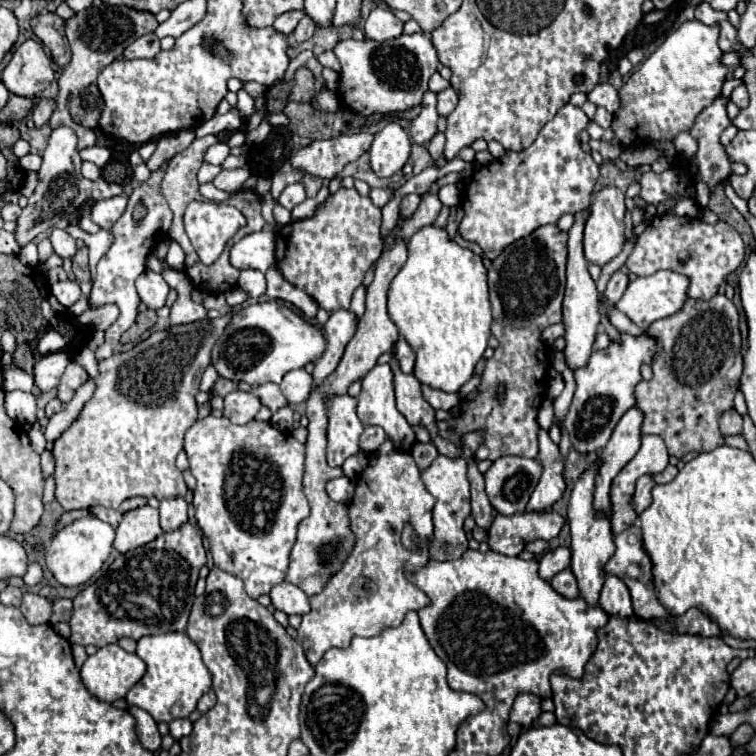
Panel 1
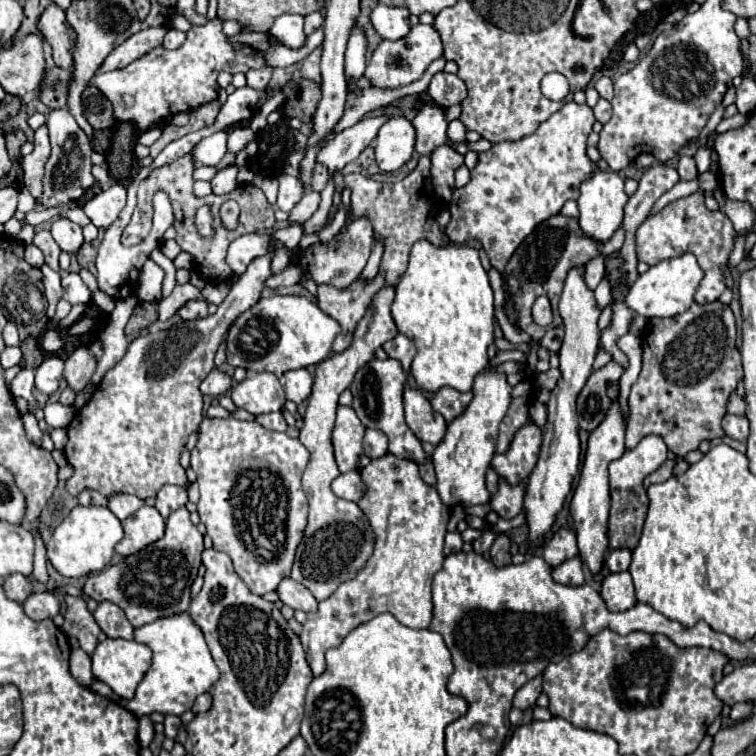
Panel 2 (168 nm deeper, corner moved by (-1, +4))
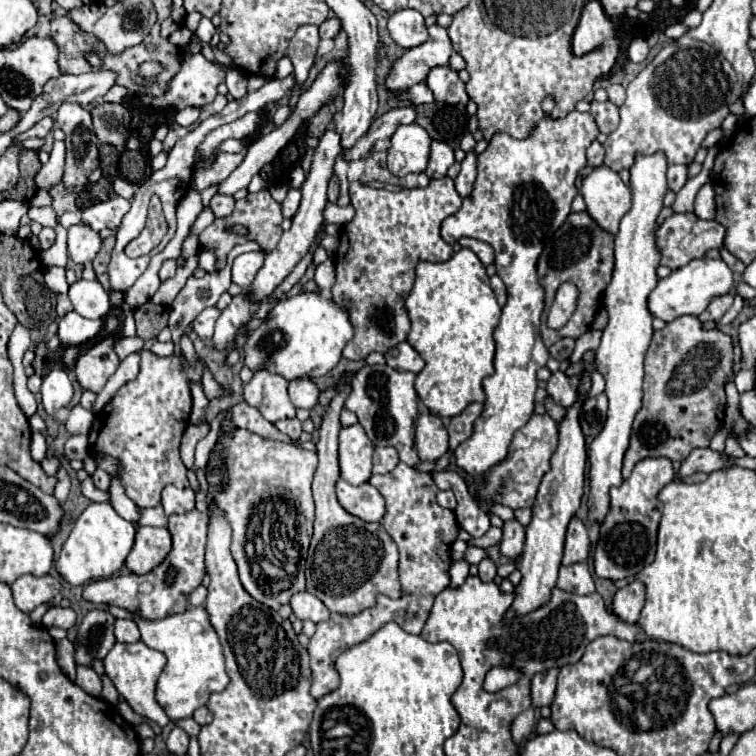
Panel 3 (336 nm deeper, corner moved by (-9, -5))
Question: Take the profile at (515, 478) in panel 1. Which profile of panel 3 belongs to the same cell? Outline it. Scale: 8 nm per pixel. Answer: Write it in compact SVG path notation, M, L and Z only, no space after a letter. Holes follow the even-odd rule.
M510 520L504 522L504 538L500 542L500 554L516 560L522 556L522 548L524 548L524 526L518 520Z

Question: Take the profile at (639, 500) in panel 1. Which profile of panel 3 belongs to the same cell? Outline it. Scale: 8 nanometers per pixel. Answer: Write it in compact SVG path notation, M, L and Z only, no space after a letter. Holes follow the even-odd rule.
M698 448L698 450L692 450L692 454L682 462L682 468L680 468L680 474L676 474L676 480L684 480L694 472L712 474L714 470L726 470L730 466L732 466L732 460L728 454L714 452L710 448Z

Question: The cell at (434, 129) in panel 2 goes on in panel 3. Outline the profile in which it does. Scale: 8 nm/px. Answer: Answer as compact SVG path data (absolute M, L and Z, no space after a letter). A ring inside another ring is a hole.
M432 142L432 154L430 154L430 162L428 162L428 168L426 168L426 174L430 180L438 180L438 178L444 178L448 168L454 164L454 150L444 144L444 142Z

